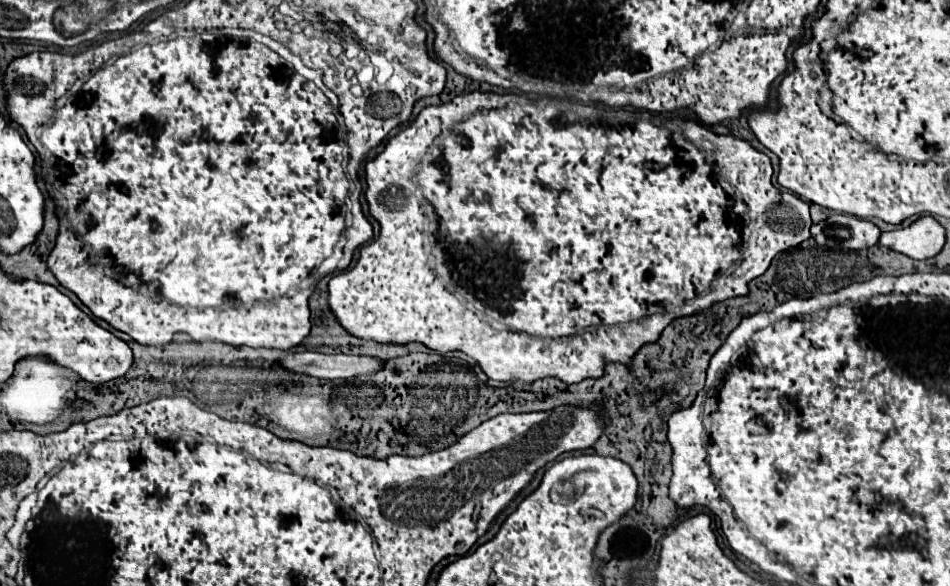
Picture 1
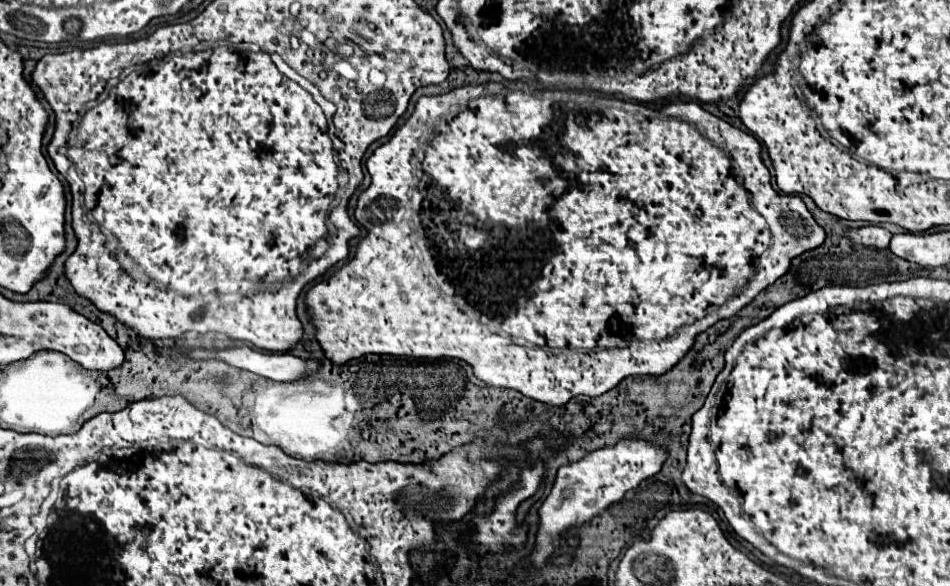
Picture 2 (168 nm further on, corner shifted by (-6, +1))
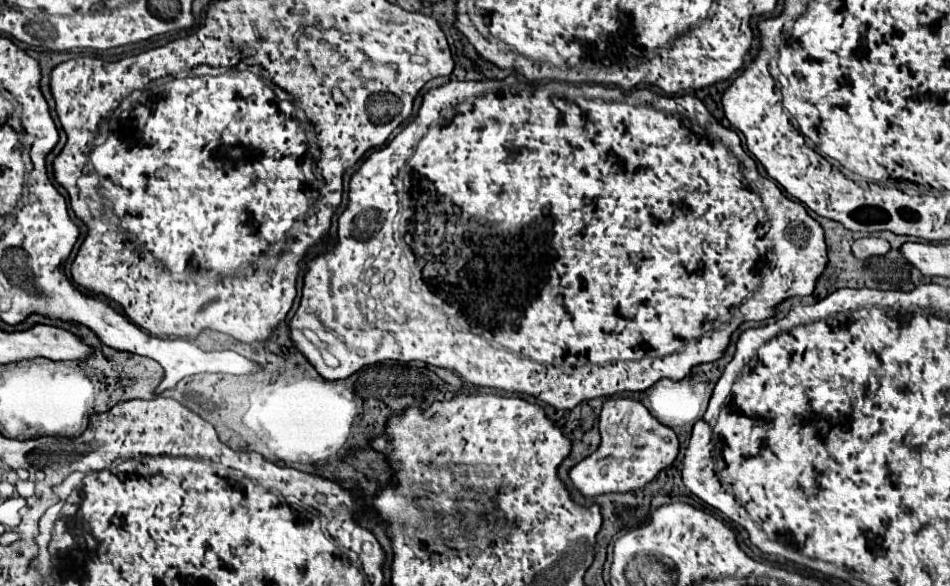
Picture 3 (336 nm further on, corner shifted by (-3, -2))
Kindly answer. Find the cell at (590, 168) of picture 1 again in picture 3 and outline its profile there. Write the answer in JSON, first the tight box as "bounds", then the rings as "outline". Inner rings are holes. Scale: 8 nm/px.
{"bounds":[290,76,826,410],"outline":[[[514,76],[482,82],[452,80],[440,88],[428,90],[412,122],[408,122],[390,144],[370,154],[354,172],[350,180],[348,206],[338,218],[338,244],[336,248],[320,254],[310,262],[304,276],[300,306],[290,320],[290,332],[298,350],[326,380],[348,378],[362,366],[382,360],[420,360],[448,368],[470,384],[498,388],[512,394],[530,394],[556,410],[570,410],[592,398],[606,398],[628,390],[646,390],[662,378],[682,380],[692,366],[714,362],[722,356],[730,334],[742,322],[764,320],[774,314],[774,306],[778,302],[790,296],[812,294],[816,278],[822,274],[826,260],[822,226],[804,210],[800,202],[788,200],[772,180],[762,178],[754,160],[742,150],[738,134],[734,130],[726,130],[718,120],[710,118],[706,106],[690,94],[664,96],[650,90],[622,94],[616,88],[604,88],[598,84],[570,86],[566,82],[518,84]],[[406,152],[410,152],[408,158]],[[584,174],[592,174],[592,178],[584,178]],[[472,230],[476,230],[476,234],[472,234]],[[418,286],[420,295],[416,294]],[[442,304],[446,304],[446,310],[439,308]],[[736,308],[740,308],[742,314],[732,318]],[[724,322],[726,326],[720,326]],[[706,330],[710,330],[710,334],[704,334]],[[684,344],[686,348],[682,348]]]}

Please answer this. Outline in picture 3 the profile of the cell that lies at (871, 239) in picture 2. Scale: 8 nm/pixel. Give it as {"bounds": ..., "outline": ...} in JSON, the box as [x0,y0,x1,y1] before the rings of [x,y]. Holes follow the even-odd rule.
{"bounds":[852,236,890,260],"outline":[[[868,236],[868,238],[860,238],[852,244],[852,252],[856,258],[866,260],[870,256],[882,256],[890,250],[890,244],[884,238],[878,236]]]}

